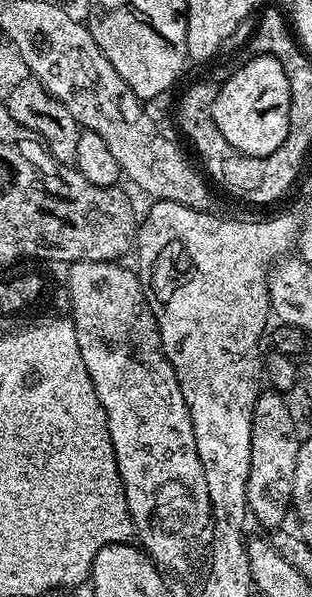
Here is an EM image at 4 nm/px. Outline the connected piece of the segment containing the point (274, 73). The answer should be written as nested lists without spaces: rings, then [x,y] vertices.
[[[272,53],[247,60],[225,84],[218,86],[213,120],[219,125],[219,133],[244,155],[270,155],[283,145],[289,132],[289,82],[283,65]]]

